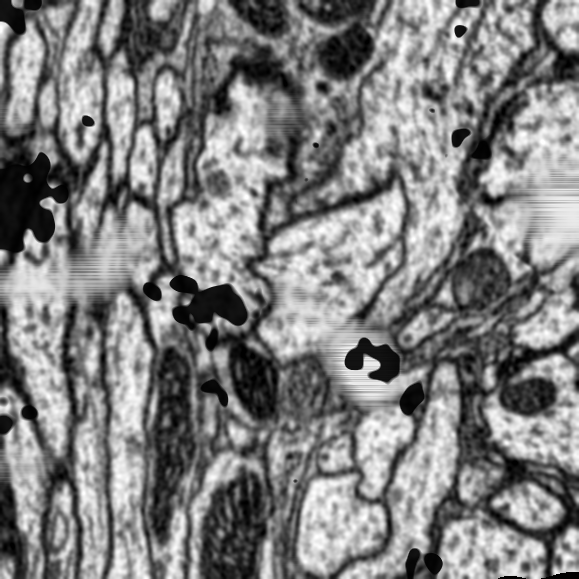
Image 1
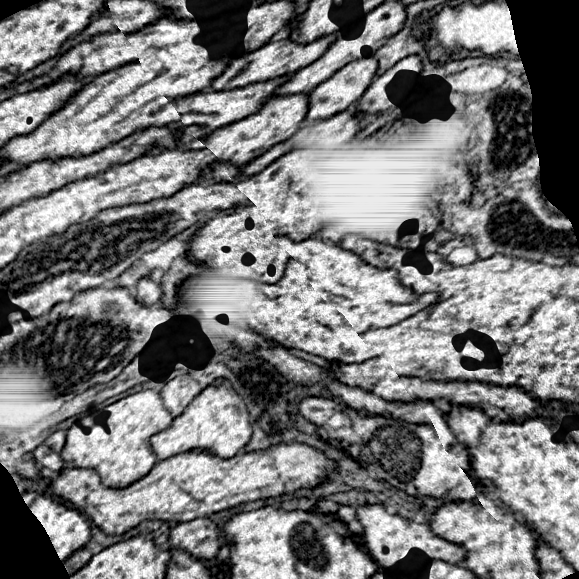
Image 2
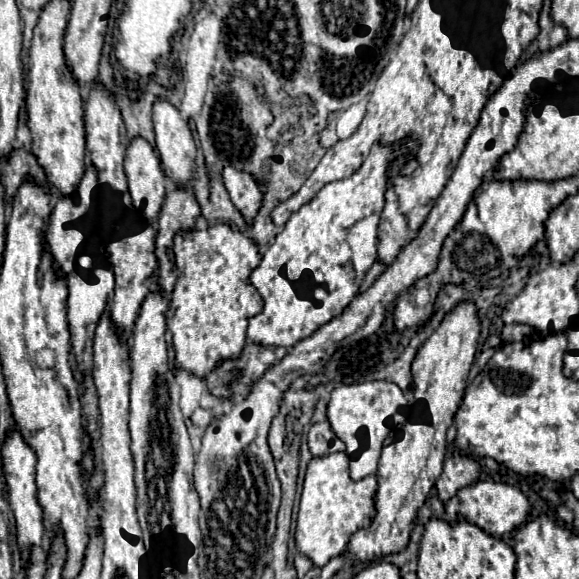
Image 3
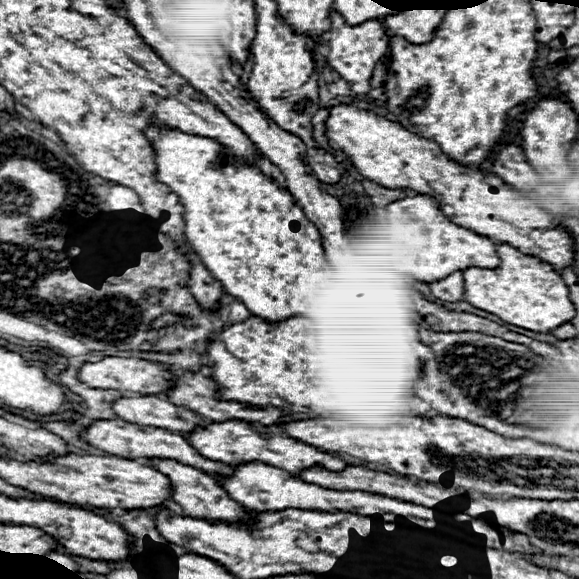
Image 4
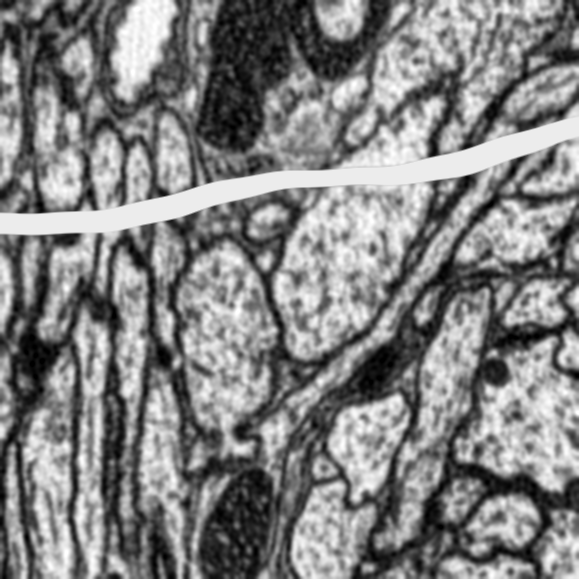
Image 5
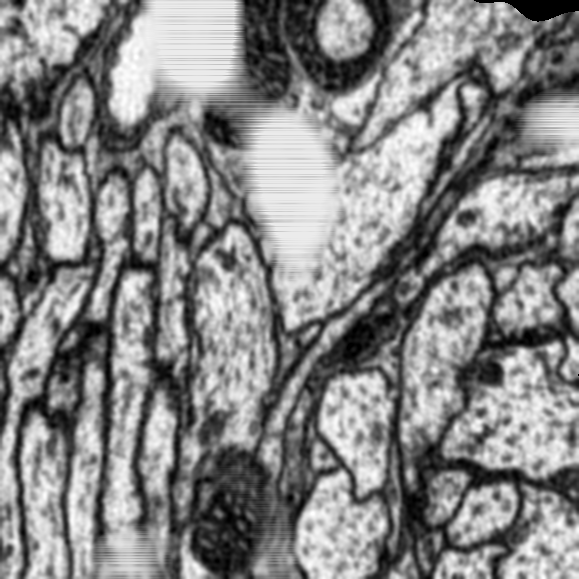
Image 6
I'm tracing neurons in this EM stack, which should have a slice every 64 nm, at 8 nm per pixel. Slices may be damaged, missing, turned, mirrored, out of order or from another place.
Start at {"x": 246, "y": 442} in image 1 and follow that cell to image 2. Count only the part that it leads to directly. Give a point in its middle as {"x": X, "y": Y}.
{"x": 148, "y": 291}

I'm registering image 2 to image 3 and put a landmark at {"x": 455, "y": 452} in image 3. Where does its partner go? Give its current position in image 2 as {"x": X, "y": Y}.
{"x": 212, "y": 521}

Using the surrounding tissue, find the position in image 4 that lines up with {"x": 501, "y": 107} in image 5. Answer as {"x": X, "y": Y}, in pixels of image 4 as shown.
{"x": 170, "y": 53}

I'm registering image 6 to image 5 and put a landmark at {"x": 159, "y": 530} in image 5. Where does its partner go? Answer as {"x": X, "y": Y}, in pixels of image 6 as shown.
{"x": 150, "y": 520}

